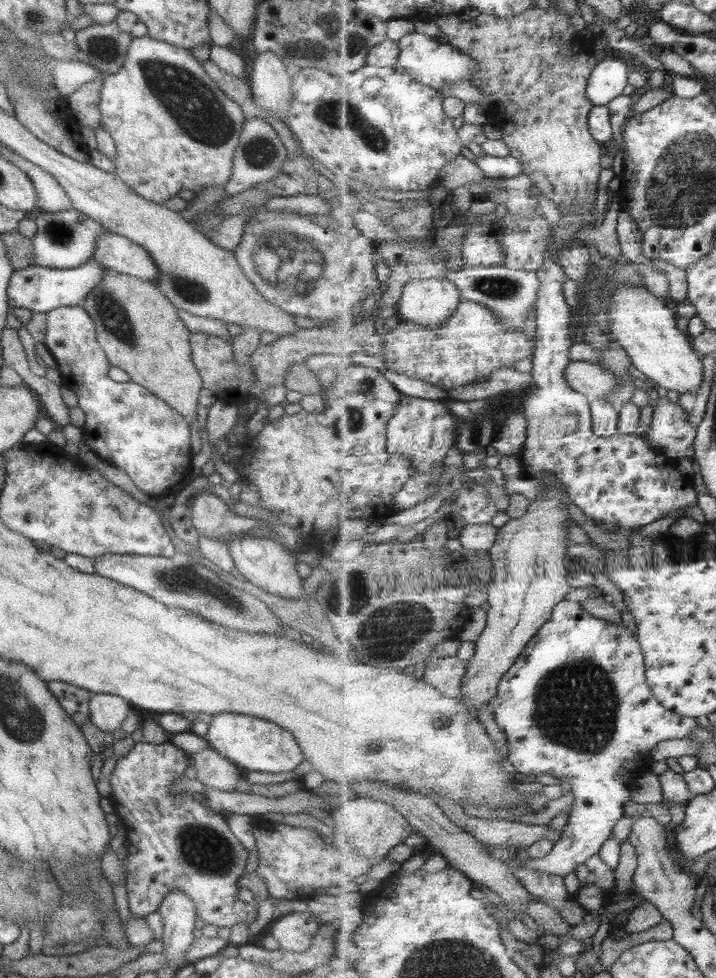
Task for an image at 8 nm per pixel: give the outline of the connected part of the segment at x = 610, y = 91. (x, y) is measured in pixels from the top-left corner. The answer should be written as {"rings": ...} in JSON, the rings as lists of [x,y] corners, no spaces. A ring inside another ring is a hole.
{"rings":[[[615,57],[605,58],[592,72],[587,94],[597,106],[607,106],[624,94],[629,85],[630,66]]]}

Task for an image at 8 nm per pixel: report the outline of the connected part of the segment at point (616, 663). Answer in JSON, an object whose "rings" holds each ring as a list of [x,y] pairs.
{"rings":[[[564,600],[555,607],[551,620],[540,628],[538,634],[527,644],[526,650],[522,652],[517,662],[503,678],[502,684],[499,686],[498,696],[491,705],[494,707],[493,715],[499,731],[505,734],[509,751],[508,761],[514,766],[516,772],[527,775],[531,779],[535,776],[541,776],[541,774],[551,774],[555,778],[569,783],[575,795],[575,808],[571,808],[569,812],[569,822],[564,827],[564,836],[555,844],[555,848],[547,856],[543,856],[543,858],[532,858],[528,855],[521,856],[519,859],[525,863],[523,867],[537,869],[537,871],[547,871],[550,876],[564,877],[569,872],[573,872],[573,870],[575,872],[577,866],[581,866],[583,863],[587,864],[588,860],[593,855],[597,855],[599,850],[601,850],[601,846],[609,840],[619,820],[625,817],[625,804],[629,804],[629,800],[633,801],[634,782],[652,773],[649,770],[653,762],[652,753],[654,749],[665,741],[685,739],[700,728],[695,718],[680,716],[673,710],[663,707],[663,704],[659,702],[651,691],[646,672],[646,660],[644,659],[642,644],[628,627],[623,624],[613,624],[613,622],[591,615],[591,613],[583,609],[583,605],[580,602]]]}

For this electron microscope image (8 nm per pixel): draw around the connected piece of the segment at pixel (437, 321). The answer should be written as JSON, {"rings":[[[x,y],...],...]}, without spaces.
{"rings":[[[447,277],[413,280],[403,286],[397,317],[425,328],[439,328],[457,312],[460,298],[462,293],[458,286]]]}

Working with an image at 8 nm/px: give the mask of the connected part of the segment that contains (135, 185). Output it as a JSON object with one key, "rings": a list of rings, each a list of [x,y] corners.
{"rings":[[[150,36],[132,37],[127,48],[125,62],[115,74],[106,75],[101,80],[100,96],[98,101],[100,112],[100,122],[107,129],[115,144],[114,173],[121,179],[135,194],[144,200],[163,204],[169,198],[178,195],[179,190],[199,190],[213,184],[224,186],[231,176],[231,158],[235,148],[237,148],[241,127],[243,127],[243,110],[235,104],[231,98],[227,98],[217,83],[203,70],[192,53],[184,48],[171,46],[163,41],[153,40]]]}

